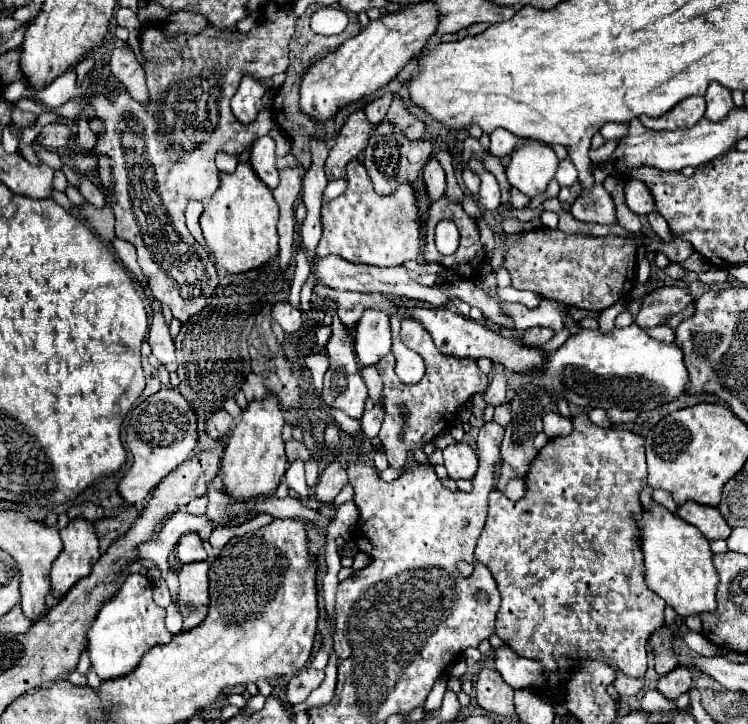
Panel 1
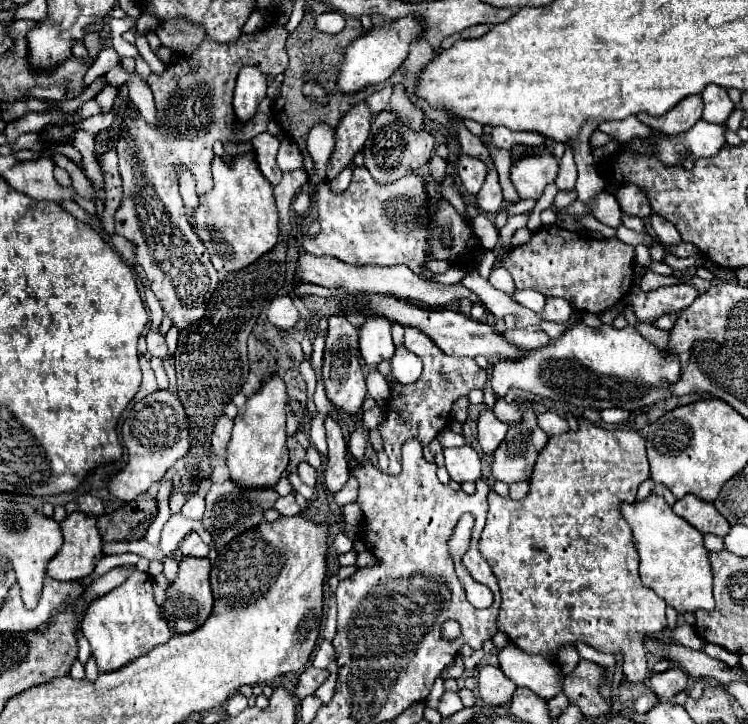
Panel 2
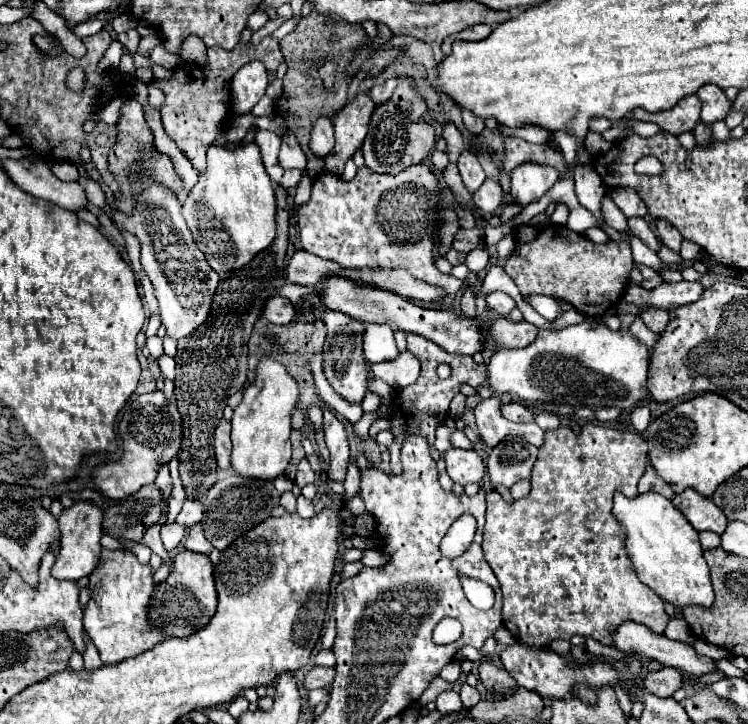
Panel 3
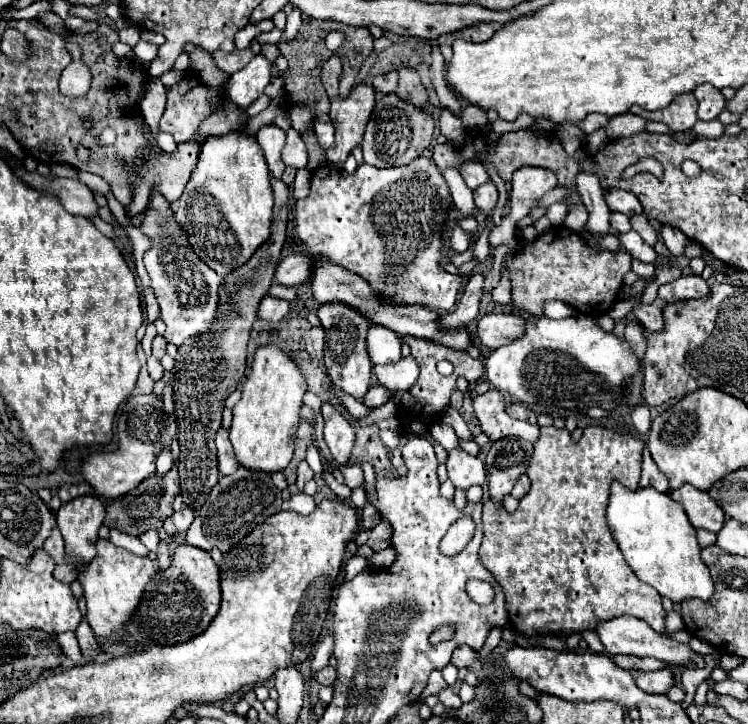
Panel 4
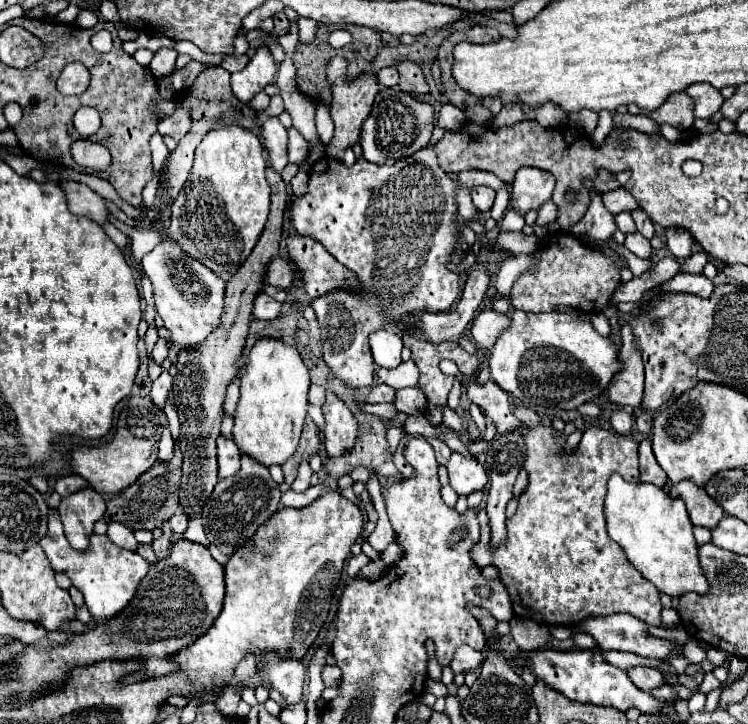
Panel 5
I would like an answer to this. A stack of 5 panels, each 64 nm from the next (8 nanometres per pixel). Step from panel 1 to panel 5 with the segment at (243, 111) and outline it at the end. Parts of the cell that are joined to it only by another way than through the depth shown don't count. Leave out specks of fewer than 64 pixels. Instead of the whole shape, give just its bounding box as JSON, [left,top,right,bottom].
[232,46,278,104]

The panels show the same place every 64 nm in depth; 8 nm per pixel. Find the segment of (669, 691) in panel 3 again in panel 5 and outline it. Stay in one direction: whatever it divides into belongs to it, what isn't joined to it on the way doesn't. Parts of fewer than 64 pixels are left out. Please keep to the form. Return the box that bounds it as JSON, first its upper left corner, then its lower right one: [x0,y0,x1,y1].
[628,666,666,692]

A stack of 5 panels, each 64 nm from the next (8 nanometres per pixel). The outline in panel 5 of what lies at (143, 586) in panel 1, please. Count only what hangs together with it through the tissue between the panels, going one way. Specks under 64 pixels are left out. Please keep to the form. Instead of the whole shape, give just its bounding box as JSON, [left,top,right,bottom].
[40,510,150,622]

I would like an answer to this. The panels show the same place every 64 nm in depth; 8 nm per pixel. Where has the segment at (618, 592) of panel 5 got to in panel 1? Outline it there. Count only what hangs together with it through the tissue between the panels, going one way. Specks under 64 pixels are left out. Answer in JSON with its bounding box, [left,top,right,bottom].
[474,412,666,680]

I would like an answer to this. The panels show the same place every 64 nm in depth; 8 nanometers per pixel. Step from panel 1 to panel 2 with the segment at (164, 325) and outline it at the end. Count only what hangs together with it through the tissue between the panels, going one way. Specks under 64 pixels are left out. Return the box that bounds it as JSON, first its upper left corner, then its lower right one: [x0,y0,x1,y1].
[146,328,170,358]

